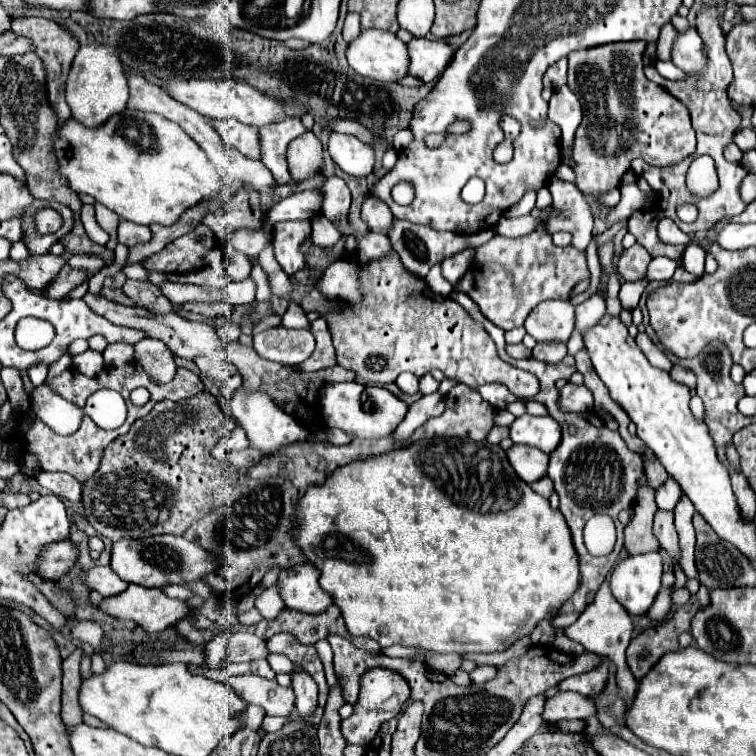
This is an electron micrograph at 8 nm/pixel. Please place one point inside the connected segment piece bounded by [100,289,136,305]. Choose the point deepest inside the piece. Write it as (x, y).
(116, 295)

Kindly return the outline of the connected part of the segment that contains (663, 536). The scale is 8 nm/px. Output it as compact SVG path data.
M656 511L654 517L654 537L658 539L660 547L674 557L674 563L680 563L680 547L678 547L678 533L674 529L674 515L666 511Z

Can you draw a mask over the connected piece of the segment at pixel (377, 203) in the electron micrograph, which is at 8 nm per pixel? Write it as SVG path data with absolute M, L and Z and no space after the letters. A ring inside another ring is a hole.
M368 195L368 199L364 199L362 203L362 219L366 221L368 229L372 231L380 231L386 233L388 231L388 223L392 223L392 213L388 209L388 205L372 195Z

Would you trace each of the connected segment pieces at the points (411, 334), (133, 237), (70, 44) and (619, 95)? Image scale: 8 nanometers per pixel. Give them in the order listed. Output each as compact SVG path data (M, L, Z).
M396 251L378 261L358 265L358 275L362 293L358 303L330 299L314 285L308 287L300 305L304 311L316 311L326 319L338 365L354 371L366 385L394 383L404 371L422 377L436 367L446 377L458 379L472 389L484 383L504 383L518 399L536 395L538 379L502 361L482 325L472 321L454 299L434 293L422 277L410 273Z
M120 221L118 225L118 241L126 247L136 247L140 243L148 243L152 239L152 231L148 225L138 225L132 221Z
M24 17L24 19L16 19L12 23L12 31L18 33L18 35L26 35L34 41L36 45L36 53L40 55L40 59L44 61L44 67L46 67L46 87L48 87L48 99L52 101L52 107L54 111L58 113L58 123L66 121L70 117L70 107L66 103L66 93L64 93L64 87L66 87L66 75L70 71L70 63L80 47L78 39L74 33L70 33L68 29L60 27L56 21L52 19L44 19L44 17Z
M608 43L592 47L588 51L576 51L568 57L568 87L574 91L574 95L578 95L584 111L584 119L576 131L572 147L572 159L576 163L574 175L576 187L586 195L602 195L618 189L624 173L630 169L630 163L636 157L644 157L644 161L654 167L672 167L678 165L680 159L696 153L696 137L690 123L690 111L682 101L668 95L668 91L656 83L648 81L642 63L644 49L646 43Z

